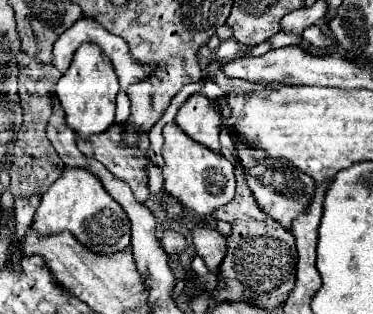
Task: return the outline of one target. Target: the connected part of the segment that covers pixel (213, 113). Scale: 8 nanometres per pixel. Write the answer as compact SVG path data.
M197 92L185 100L185 104L179 108L175 122L191 134L191 138L209 150L221 152L219 148L219 122L221 116L211 104L211 100L203 94Z

